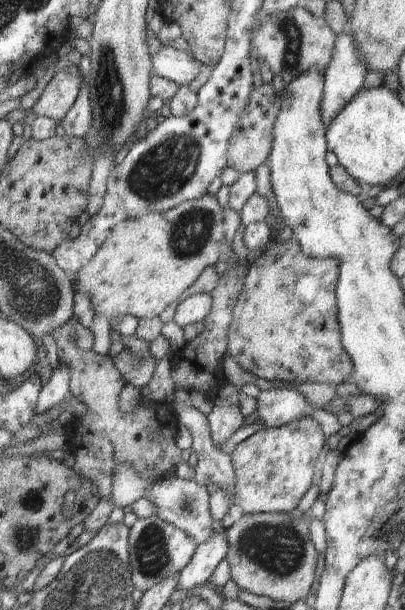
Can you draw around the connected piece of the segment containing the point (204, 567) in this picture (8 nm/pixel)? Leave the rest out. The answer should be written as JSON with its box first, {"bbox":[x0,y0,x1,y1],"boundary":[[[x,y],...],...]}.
{"bbox":[177,532,228,593],"boundary":[[[214,532],[214,536],[210,540],[197,545],[194,556],[179,572],[177,576],[178,588],[190,593],[196,586],[200,586],[204,582],[210,582],[212,572],[226,558],[227,552],[228,542],[226,536]]]}

